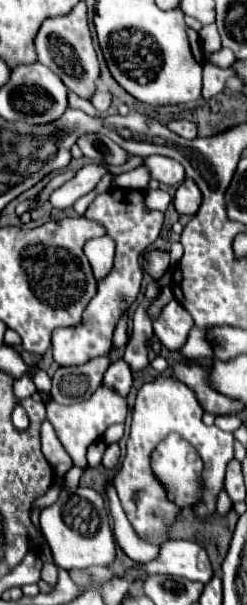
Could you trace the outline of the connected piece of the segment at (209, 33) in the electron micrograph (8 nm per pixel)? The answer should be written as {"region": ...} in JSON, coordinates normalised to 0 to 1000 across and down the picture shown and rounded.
{"region":[[[826,41],[810,51],[810,68],[818,68],[818,81],[826,88],[858,88],[858,84],[883,84],[891,81],[891,61],[883,61],[883,51],[874,51],[874,41]]]}

